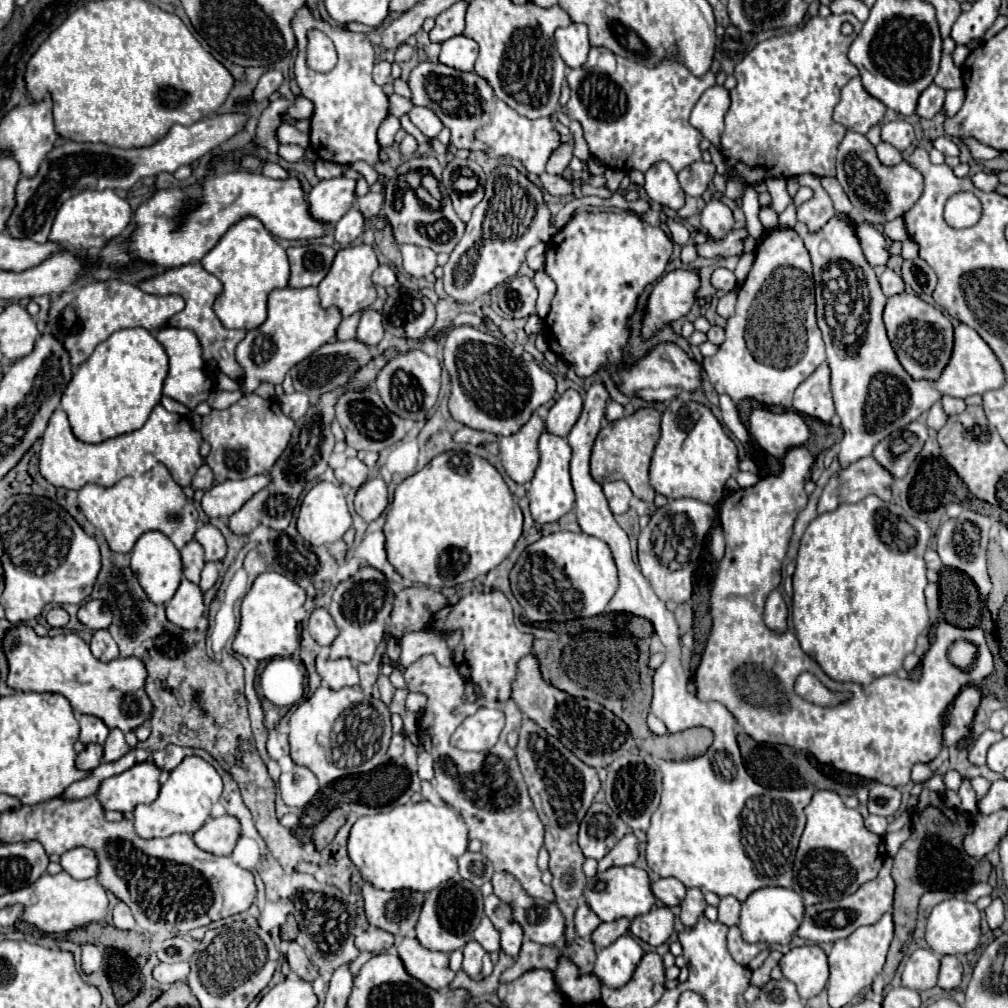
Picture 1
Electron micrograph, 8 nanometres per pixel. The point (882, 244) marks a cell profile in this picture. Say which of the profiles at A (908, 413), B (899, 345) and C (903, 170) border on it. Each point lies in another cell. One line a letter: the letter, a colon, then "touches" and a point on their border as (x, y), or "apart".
A: touches (861, 246)
B: apart
C: touches (870, 224)

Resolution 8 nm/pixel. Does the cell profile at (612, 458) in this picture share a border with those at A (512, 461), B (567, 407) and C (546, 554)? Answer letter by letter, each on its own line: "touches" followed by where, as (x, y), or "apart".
A: apart
B: apart
C: apart

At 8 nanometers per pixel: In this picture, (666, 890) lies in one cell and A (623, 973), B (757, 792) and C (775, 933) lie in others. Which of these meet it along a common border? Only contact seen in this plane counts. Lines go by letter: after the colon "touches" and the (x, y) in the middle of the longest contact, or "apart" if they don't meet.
A: apart
B: touches (677, 879)
C: apart

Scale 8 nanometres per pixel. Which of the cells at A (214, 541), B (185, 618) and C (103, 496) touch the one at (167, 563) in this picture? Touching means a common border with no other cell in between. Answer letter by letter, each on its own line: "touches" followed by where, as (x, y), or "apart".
A: apart
B: touches (175, 591)
C: touches (161, 533)

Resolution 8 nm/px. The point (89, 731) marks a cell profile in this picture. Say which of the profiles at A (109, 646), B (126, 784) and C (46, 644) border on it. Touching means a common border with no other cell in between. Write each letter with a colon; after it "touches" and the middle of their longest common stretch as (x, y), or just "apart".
A: apart
B: apart
C: touches (97, 717)

